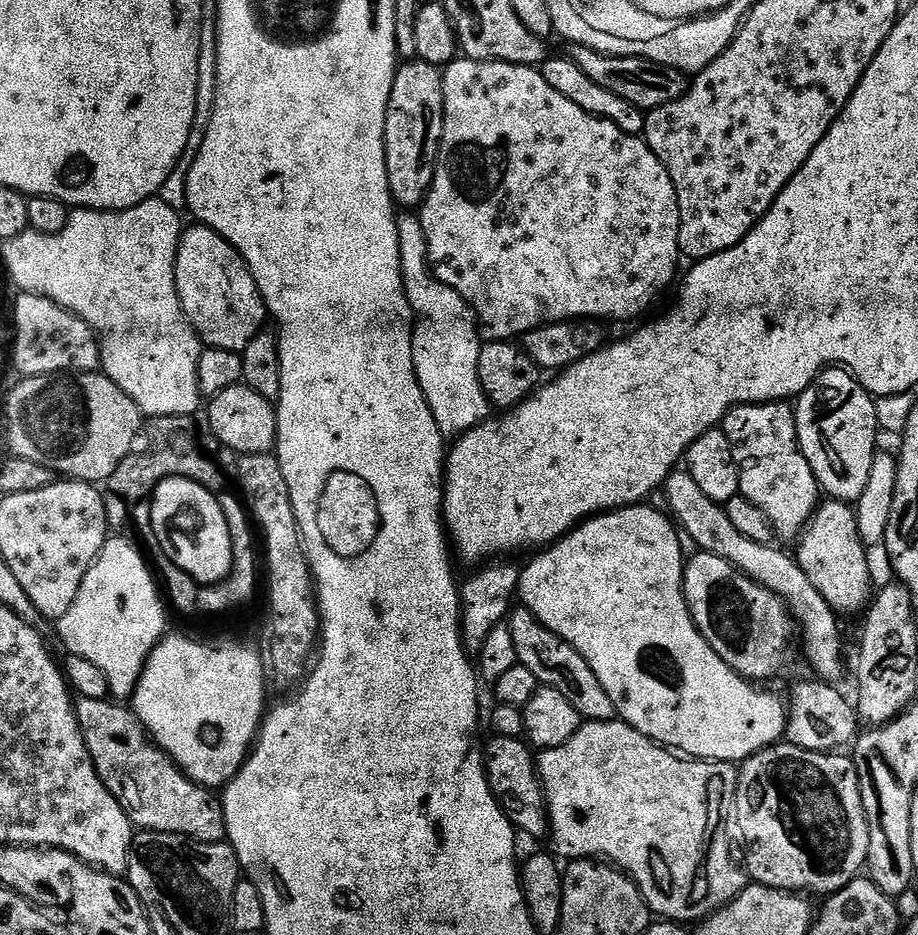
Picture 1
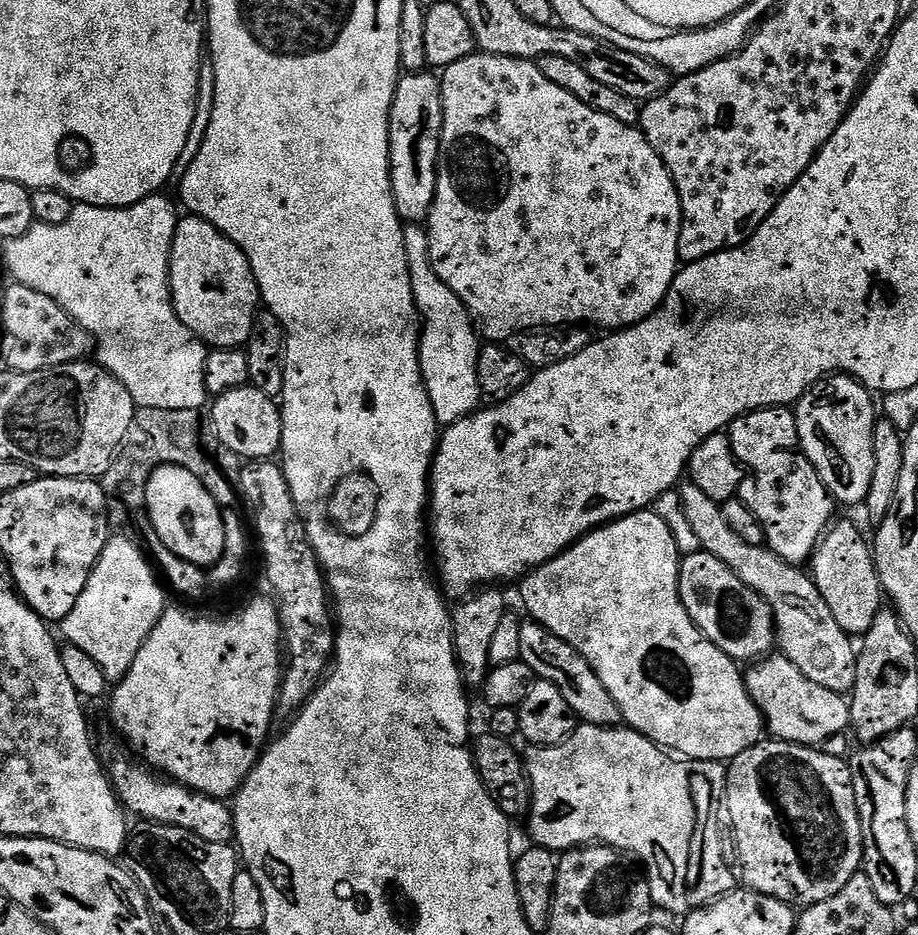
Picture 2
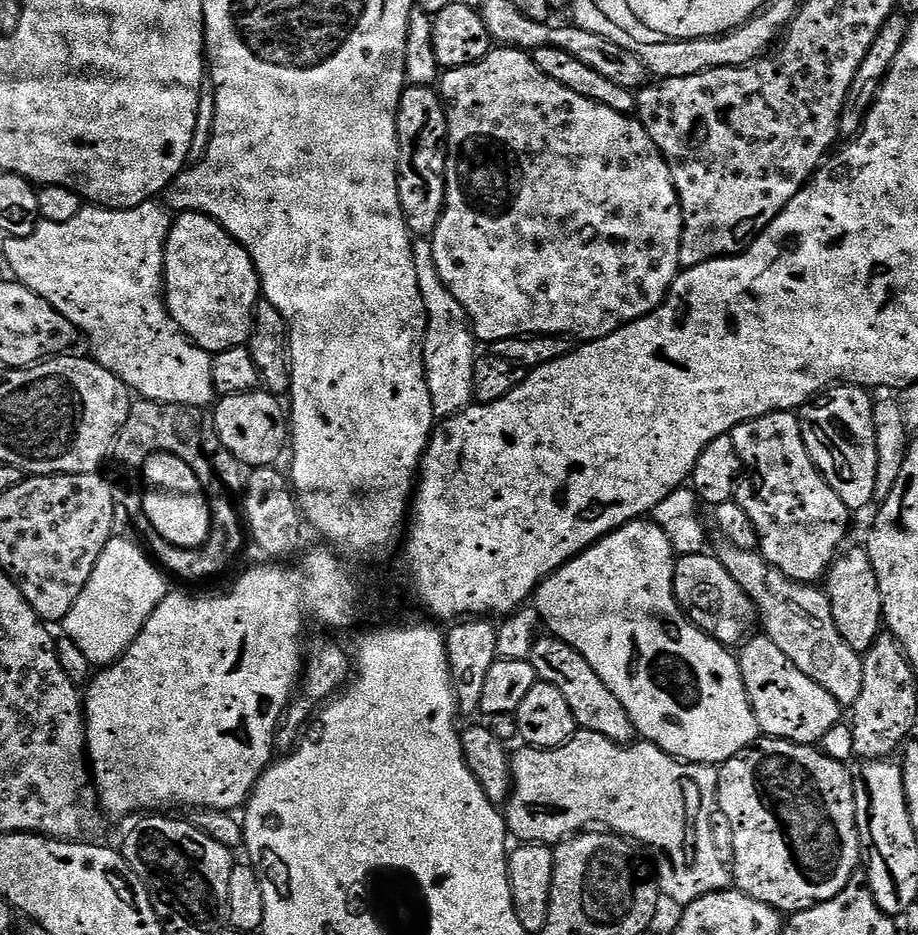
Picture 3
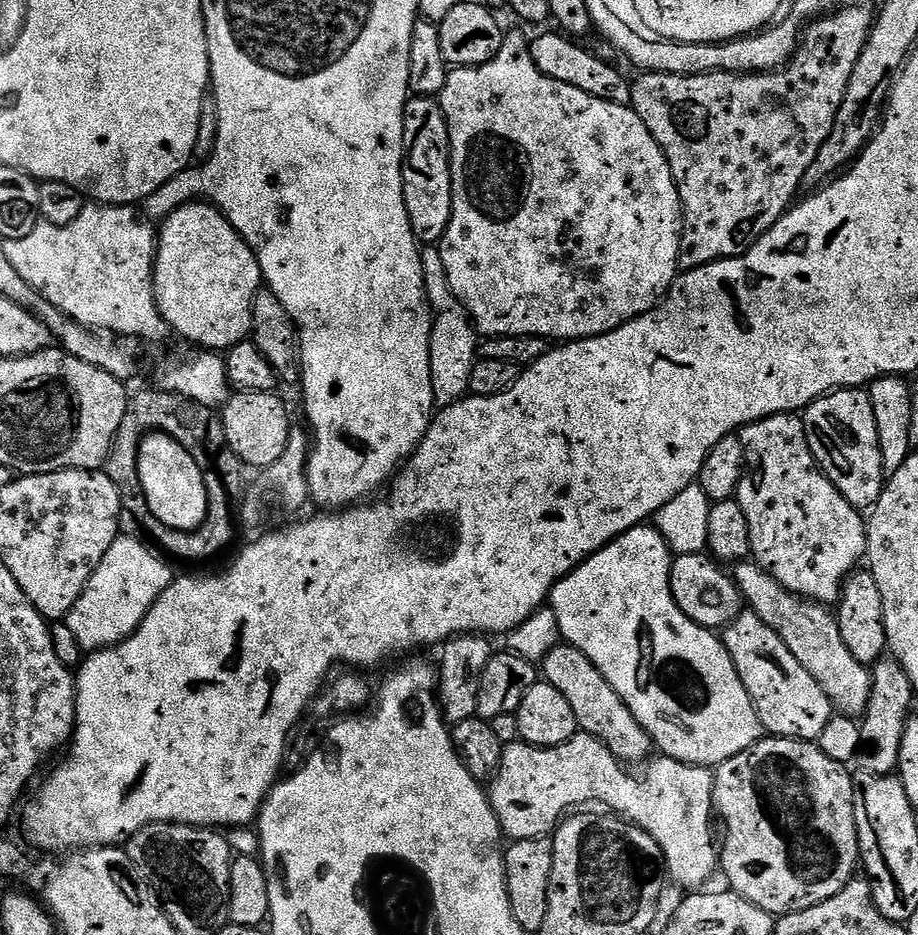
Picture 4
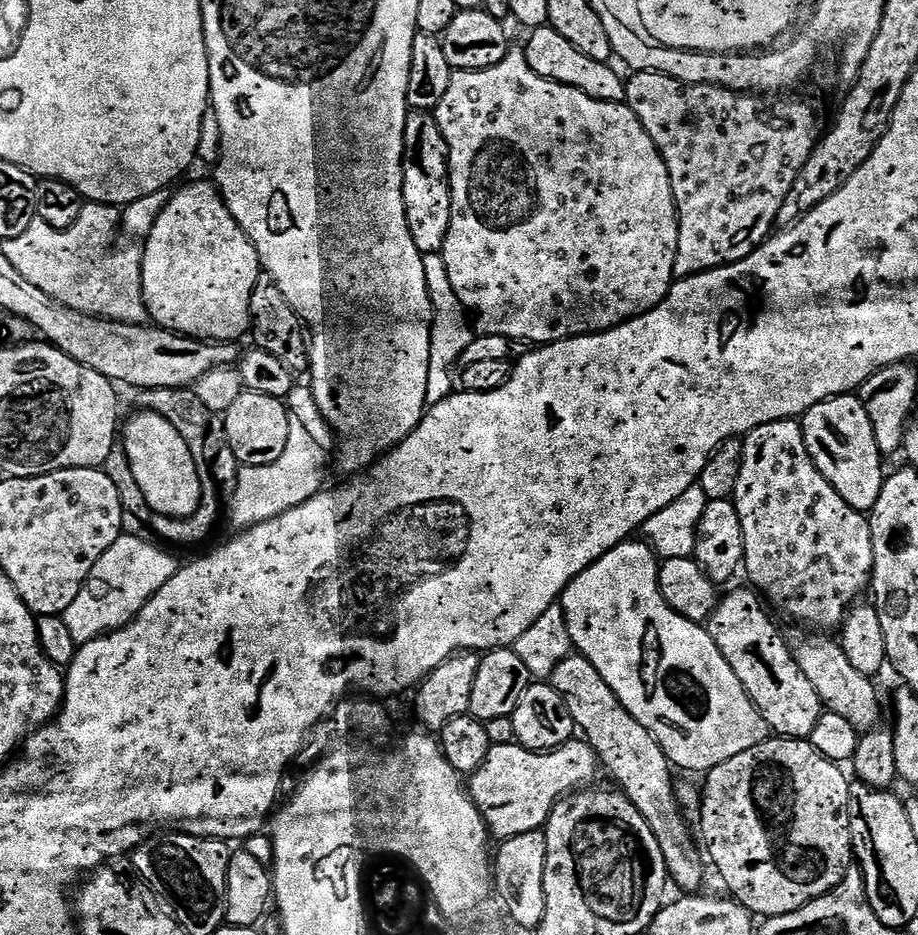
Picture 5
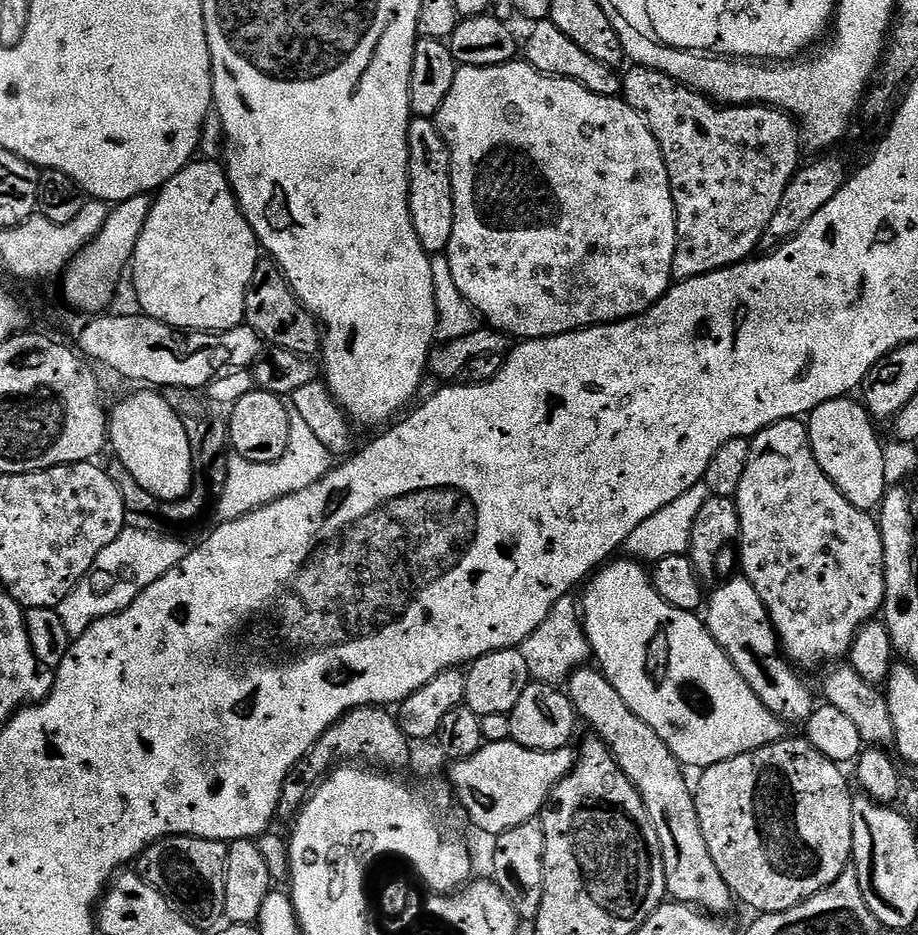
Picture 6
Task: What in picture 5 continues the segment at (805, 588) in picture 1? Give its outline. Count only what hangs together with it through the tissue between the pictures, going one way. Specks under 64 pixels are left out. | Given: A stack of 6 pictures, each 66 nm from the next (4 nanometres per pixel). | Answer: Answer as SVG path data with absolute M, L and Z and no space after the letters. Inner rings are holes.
M808 634L797 644L791 645L794 658L798 666L802 666L802 674L812 683L814 690L818 690L820 703L827 711L838 714L858 734L871 732L881 723L880 720L880 696L876 693L873 677L862 674L846 659L839 639L828 634Z

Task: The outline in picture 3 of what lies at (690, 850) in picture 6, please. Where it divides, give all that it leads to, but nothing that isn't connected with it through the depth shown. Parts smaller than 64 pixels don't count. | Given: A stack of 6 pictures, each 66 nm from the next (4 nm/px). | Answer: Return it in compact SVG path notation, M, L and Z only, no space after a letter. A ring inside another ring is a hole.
M544 634L534 642L527 660L534 666L537 677L543 683L553 684L558 686L558 690L562 690L570 710L574 710L577 725L583 731L602 734L616 744L629 745L637 739L638 733L630 714L626 714L626 706L622 706L622 702L614 698L610 686L606 686L606 682L602 682L602 678L594 674L594 666L590 666L590 662L586 662L586 658L578 654L578 650L564 644L554 635Z

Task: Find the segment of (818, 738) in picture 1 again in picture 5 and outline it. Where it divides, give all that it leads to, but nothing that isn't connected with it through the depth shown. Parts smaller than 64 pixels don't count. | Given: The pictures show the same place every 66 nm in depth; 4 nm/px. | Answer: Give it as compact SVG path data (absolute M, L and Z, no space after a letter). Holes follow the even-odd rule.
M743 587L736 588L733 592L726 593L725 596L723 593L717 599L716 609L706 621L710 638L714 638L714 646L722 650L722 658L730 662L730 670L738 674L738 682L742 682L746 694L768 723L769 729L780 738L809 739L826 711L818 698L818 690L814 690L812 683L806 679L806 674L802 674L802 666L798 666L789 641L784 641L783 634L776 629L775 622L768 617L769 609L765 601L751 587Z

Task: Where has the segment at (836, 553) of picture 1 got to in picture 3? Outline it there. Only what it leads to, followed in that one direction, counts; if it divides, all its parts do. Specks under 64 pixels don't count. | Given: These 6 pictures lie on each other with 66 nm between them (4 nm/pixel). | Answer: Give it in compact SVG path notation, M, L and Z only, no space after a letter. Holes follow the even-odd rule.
M863 547L850 548L832 561L826 577L826 591L838 634L842 634L850 650L863 654L870 650L870 646L874 646L885 627L882 590L878 590L878 578L867 551Z

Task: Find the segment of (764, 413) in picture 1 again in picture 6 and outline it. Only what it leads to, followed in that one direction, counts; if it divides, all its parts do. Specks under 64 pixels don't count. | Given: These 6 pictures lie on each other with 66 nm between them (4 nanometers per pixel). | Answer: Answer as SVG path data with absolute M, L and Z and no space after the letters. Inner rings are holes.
M803 419L779 420L776 424L771 424L768 428L763 428L757 432L750 440L750 462L746 462L746 474L742 474L742 482L738 486L735 497L738 506L738 518L740 519L740 568L742 575L749 580L758 590L758 598L768 611L768 617L775 630L778 643L785 656L792 661L797 669L816 668L823 660L836 662L847 657L848 651L852 649L854 638L863 624L867 624L884 607L884 595L886 594L886 574L884 573L884 551L882 550L882 534L880 525L874 519L872 512L858 510L840 493L830 482L830 478L818 466L814 458L814 450L810 446L808 437L808 426Z

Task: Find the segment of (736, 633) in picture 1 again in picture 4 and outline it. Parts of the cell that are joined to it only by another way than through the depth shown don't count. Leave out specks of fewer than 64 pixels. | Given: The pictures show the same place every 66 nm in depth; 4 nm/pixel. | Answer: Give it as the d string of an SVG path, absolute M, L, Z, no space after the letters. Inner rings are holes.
M704 554L676 556L672 561L672 572L668 575L674 602L695 624L709 630L720 630L742 611L742 597L736 589L736 581L724 572L715 559Z

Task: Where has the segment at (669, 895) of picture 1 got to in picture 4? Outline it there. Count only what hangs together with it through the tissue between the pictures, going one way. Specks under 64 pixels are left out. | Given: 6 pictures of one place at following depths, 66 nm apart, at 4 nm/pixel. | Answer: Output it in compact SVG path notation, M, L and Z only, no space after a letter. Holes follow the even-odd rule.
M577 731L576 735L572 736L564 744L559 744L557 748L533 748L531 744L525 744L523 742L503 745L500 767L496 769L496 775L491 777L486 791L488 794L488 802L494 810L494 814L500 819L500 831L509 841L538 840L547 837L549 834L555 833L560 821L565 819L566 814L571 813L573 809L575 809L572 808L575 804L588 804L591 800L597 800L598 803L605 804L605 806L608 807L605 809L627 818L631 824L636 824L642 830L646 830L646 834L650 834L650 838L654 838L654 842L658 842L660 852L664 855L663 865L667 875L670 877L671 883L673 880L674 883L681 884L682 887L688 888L684 890L703 889L705 885L707 885L704 883L711 878L712 871L717 871L718 868L718 848L717 845L712 845L712 820L714 824L714 809L712 807L713 773L709 771L709 769L701 768L699 764L683 764L663 754L649 759L640 771L644 772L640 772L635 776L635 774L632 773L635 771L629 770L619 758L614 754L610 754L610 750L600 739L585 732Z

